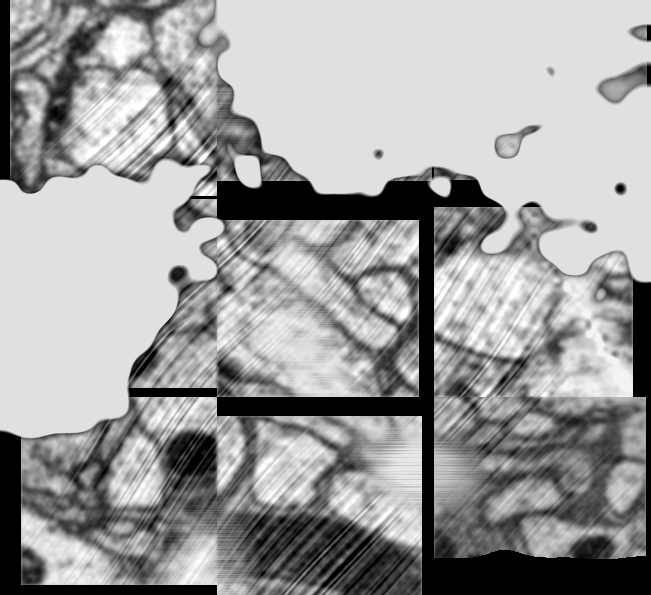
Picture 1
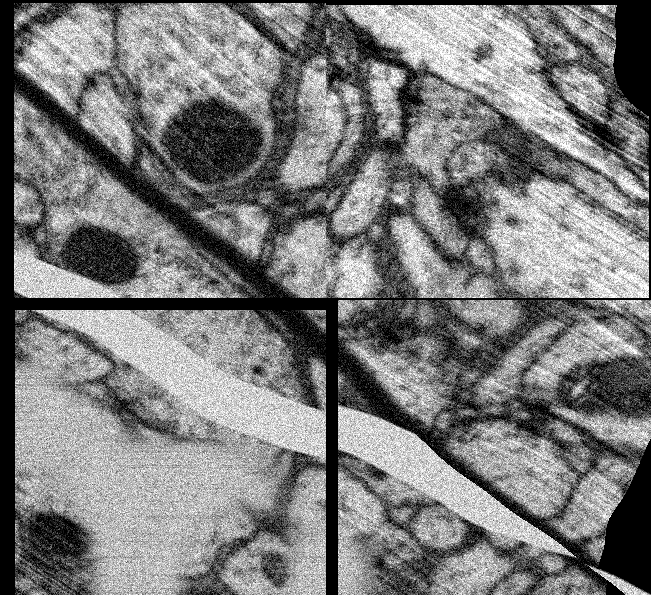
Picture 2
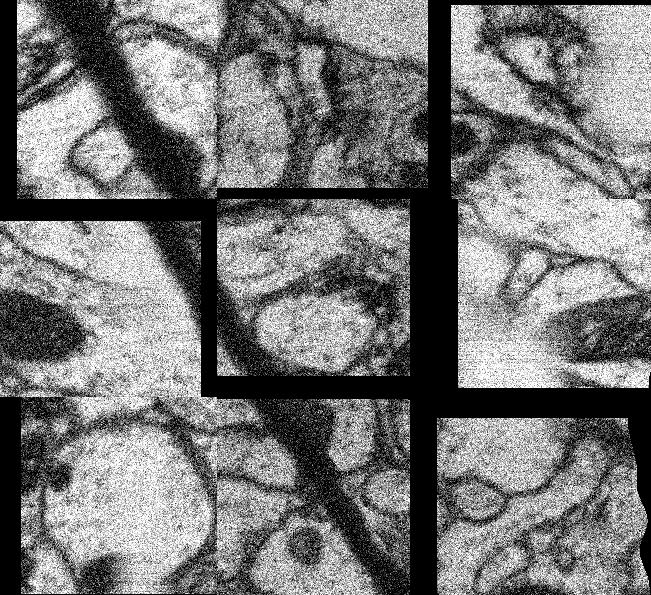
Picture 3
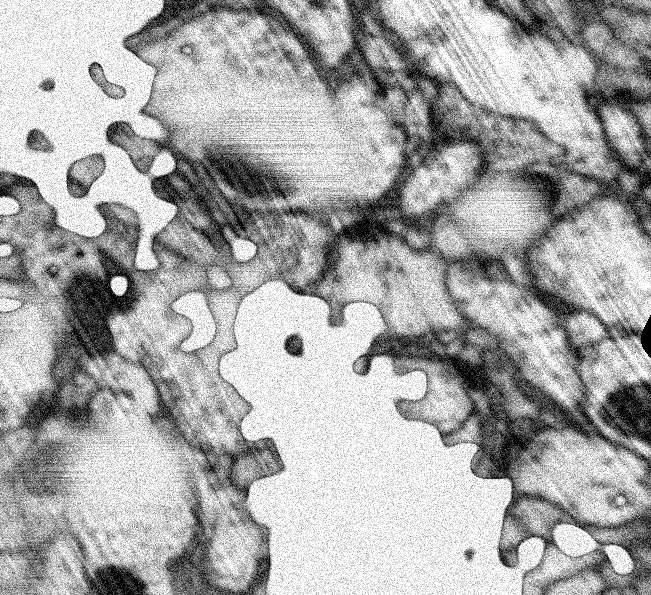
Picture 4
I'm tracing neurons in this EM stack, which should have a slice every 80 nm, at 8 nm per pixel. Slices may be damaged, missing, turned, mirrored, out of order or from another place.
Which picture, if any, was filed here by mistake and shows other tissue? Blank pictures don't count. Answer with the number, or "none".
none

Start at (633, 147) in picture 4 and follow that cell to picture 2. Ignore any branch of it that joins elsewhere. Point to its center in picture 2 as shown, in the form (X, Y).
(583, 90)

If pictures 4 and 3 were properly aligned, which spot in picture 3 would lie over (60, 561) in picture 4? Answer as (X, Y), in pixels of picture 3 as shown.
(46, 562)

